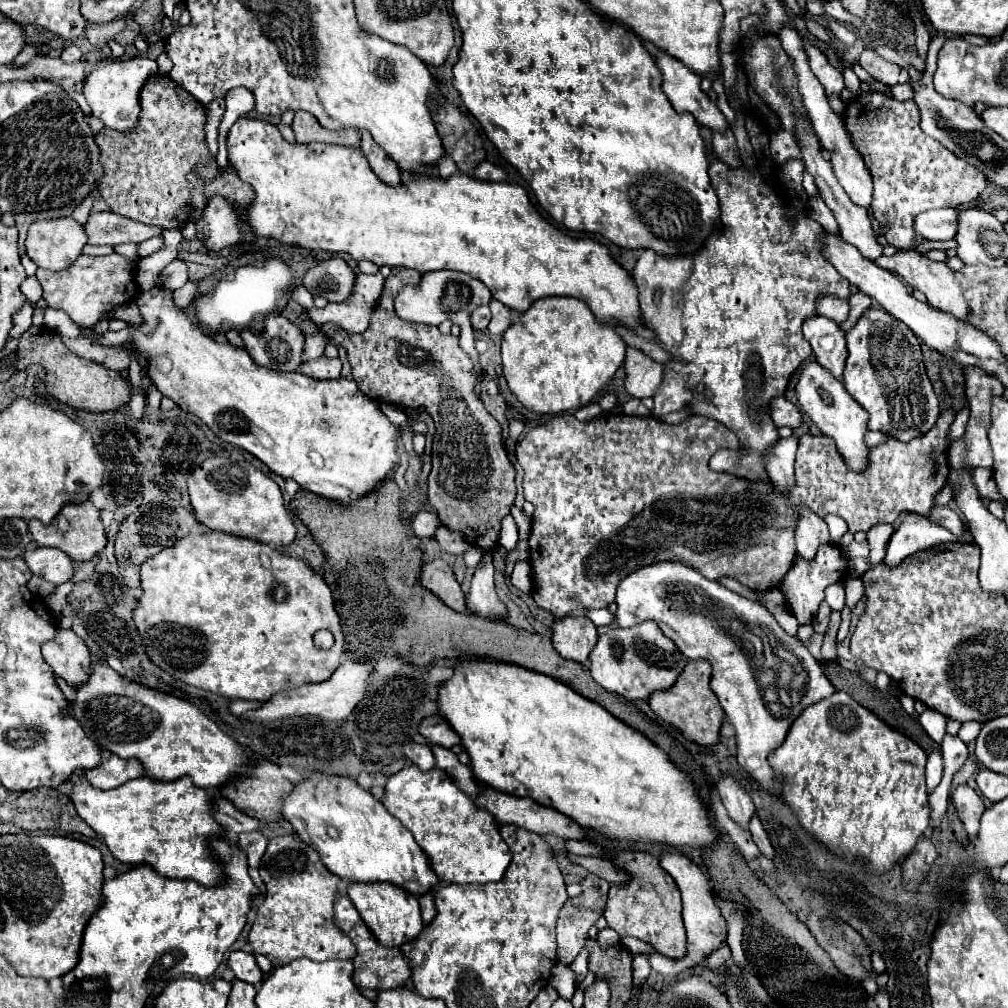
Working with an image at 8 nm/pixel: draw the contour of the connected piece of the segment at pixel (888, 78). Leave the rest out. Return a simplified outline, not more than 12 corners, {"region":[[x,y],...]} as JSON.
{"region":[[865,48],[859,64],[881,84],[895,86],[901,68]]}

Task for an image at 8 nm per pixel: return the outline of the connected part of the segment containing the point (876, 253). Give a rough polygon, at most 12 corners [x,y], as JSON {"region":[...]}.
{"region":[[809,120],[797,124],[803,162],[839,234],[865,258],[879,258],[867,210],[839,186]]}

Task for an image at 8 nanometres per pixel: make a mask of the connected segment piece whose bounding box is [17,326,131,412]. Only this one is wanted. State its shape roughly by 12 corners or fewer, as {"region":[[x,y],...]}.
{"region":[[31,326],[17,358],[55,400],[89,412],[129,402],[127,380]]}

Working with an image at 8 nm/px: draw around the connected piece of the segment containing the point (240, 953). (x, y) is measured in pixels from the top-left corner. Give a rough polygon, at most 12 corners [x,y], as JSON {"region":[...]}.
{"region":[[231,952],[229,968],[243,982],[261,984],[263,972],[251,952]]}

